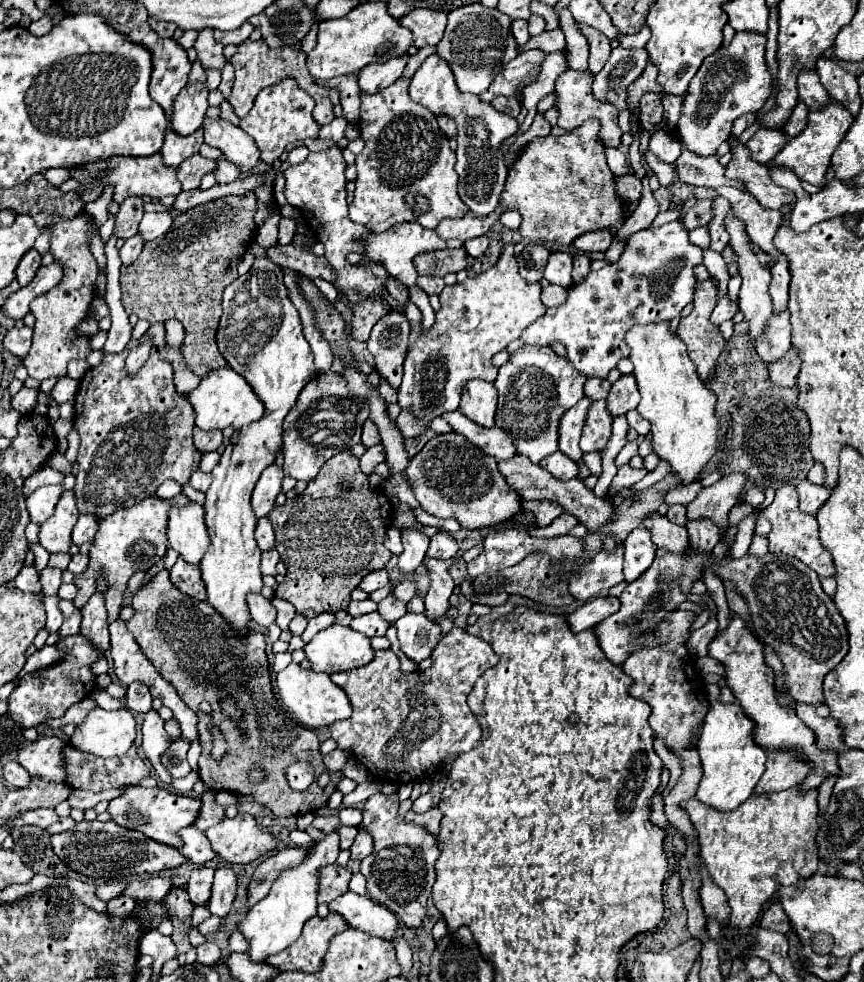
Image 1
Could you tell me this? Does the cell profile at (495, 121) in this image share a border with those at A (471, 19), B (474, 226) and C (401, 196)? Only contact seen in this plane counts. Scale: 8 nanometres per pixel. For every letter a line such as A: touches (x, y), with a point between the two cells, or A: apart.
A: touches (454, 76)
B: touches (484, 216)
C: touches (458, 183)

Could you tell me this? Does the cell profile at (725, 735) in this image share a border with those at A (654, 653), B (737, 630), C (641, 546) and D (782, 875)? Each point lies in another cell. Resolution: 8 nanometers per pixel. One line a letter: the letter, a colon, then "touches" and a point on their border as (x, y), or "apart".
A: touches (708, 706)
B: touches (754, 724)
C: apart
D: touches (718, 808)

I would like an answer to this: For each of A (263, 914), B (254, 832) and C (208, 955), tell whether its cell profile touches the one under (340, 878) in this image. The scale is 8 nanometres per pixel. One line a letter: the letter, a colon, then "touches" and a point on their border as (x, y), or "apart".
A: touches (317, 880)
B: apart
C: apart

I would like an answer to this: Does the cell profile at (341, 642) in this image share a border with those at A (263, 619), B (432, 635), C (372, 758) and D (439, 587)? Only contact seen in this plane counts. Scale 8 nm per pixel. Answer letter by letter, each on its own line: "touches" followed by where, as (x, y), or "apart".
A: apart
B: apart
C: touches (354, 668)
D: apart

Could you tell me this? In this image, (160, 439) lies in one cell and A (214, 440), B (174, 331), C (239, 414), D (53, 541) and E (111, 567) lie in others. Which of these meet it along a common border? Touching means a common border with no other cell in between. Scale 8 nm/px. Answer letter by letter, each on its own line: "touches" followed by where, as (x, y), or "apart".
A: touches (193, 442)
B: touches (165, 334)
C: touches (192, 407)
D: touches (76, 502)
E: touches (125, 507)

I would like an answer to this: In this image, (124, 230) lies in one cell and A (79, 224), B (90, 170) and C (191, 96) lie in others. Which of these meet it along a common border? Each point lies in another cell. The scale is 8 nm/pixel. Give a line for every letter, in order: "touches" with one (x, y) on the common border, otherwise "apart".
A: apart
B: touches (131, 196)
C: apart

